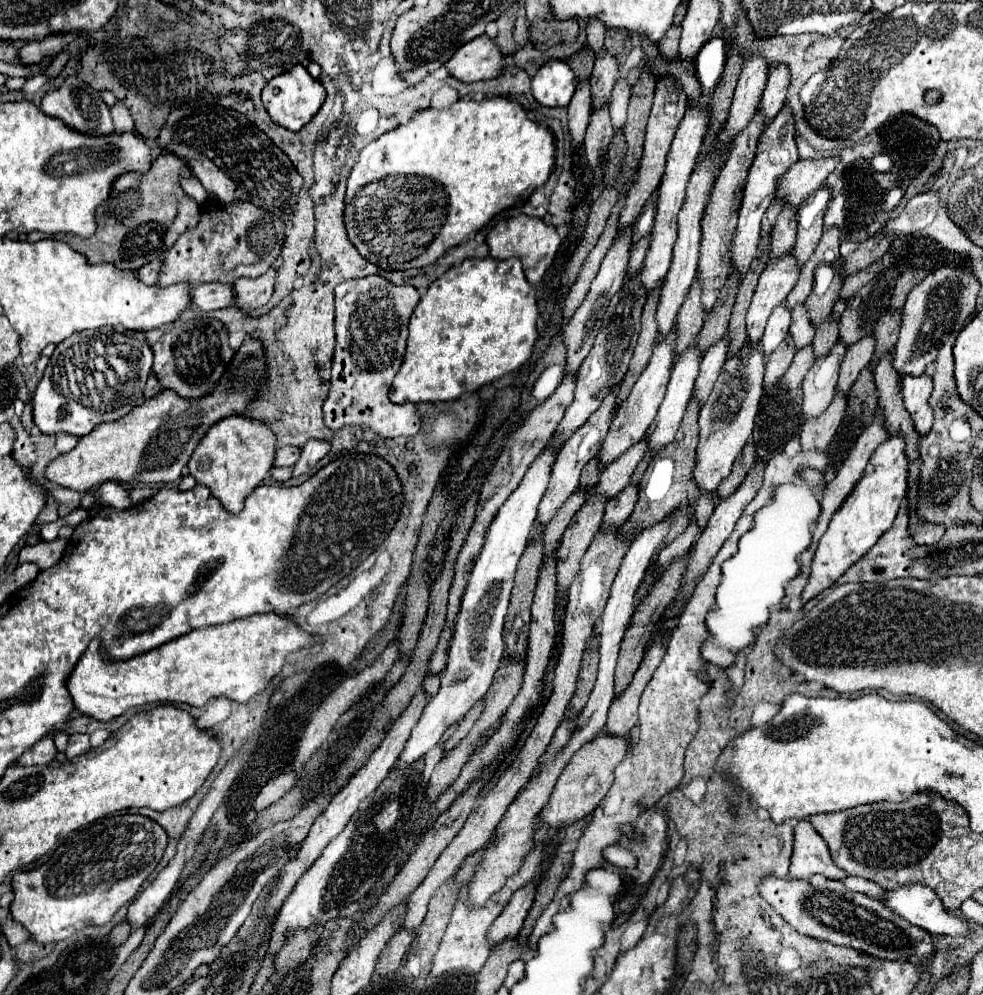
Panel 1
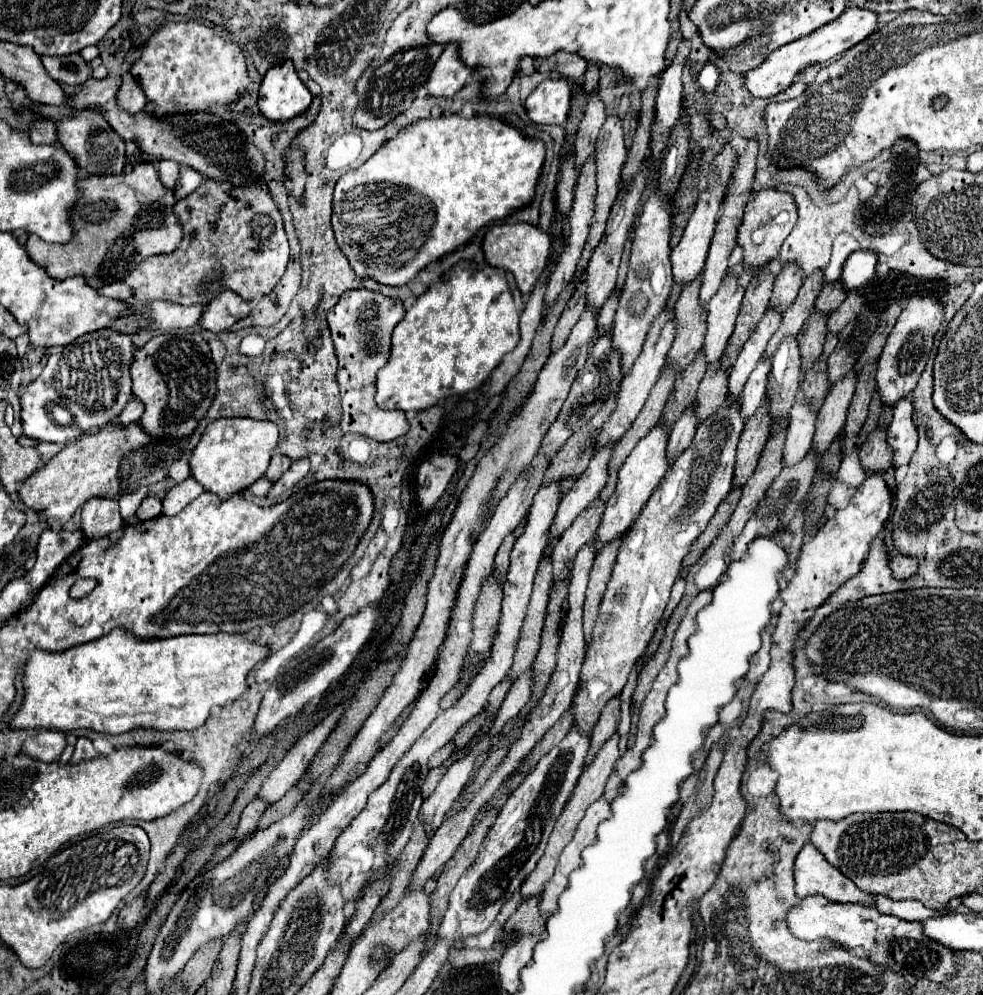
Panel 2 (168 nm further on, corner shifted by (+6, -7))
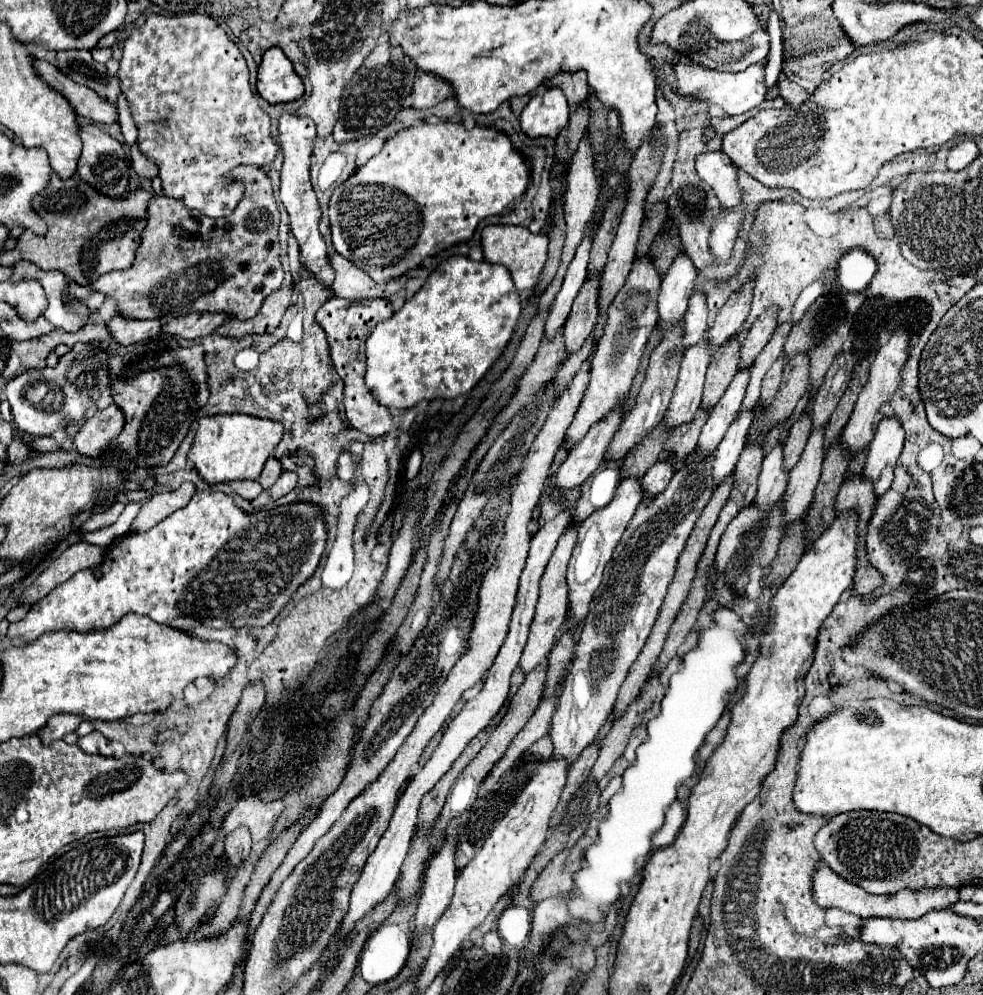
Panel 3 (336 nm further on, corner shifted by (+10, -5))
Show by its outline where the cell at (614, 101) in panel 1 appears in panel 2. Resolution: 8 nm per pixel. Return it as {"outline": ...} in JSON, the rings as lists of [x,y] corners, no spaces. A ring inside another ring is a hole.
{"outline":[[[608,117],[604,127],[600,129],[600,135],[598,135],[598,143],[596,143],[596,197],[594,197],[594,215],[592,215],[592,221],[590,221],[590,231],[588,231],[588,239],[586,239],[586,245],[582,249],[582,255],[580,255],[580,261],[578,261],[578,267],[576,267],[576,273],[574,273],[574,279],[572,279],[572,287],[576,289],[584,279],[584,273],[586,273],[586,267],[588,267],[588,261],[594,253],[594,249],[598,247],[602,235],[604,235],[604,229],[606,229],[606,221],[608,221],[608,215],[610,215],[610,209],[618,197],[618,191],[620,191],[620,171],[622,171],[622,165],[626,163],[626,145],[624,145],[624,131],[622,131],[622,123],[618,117]]]}

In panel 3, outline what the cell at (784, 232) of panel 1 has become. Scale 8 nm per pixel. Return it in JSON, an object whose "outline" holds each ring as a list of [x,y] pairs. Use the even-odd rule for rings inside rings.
{"outline":[[[740,331],[736,337],[732,337],[732,341],[722,345],[714,353],[710,369],[706,373],[706,385],[704,385],[704,395],[702,395],[702,403],[708,409],[712,409],[718,403],[718,399],[724,395],[728,383],[732,381],[734,373],[738,371],[740,345],[742,345],[744,337],[746,337],[746,331]]]}

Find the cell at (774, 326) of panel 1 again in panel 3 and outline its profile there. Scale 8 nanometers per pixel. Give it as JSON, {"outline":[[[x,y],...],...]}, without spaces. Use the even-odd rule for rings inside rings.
{"outline":[[[740,411],[738,417],[728,427],[728,433],[724,435],[722,443],[716,449],[716,459],[714,459],[714,483],[716,485],[726,475],[732,473],[732,469],[734,469],[734,465],[746,445],[746,437],[748,437],[752,421],[754,421],[754,411],[752,413]]]}

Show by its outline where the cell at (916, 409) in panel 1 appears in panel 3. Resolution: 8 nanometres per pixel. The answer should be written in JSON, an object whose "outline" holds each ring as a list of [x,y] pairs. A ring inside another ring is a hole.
{"outline":[[[896,415],[880,421],[868,449],[864,475],[874,479],[876,495],[884,495],[894,479],[894,469],[904,447],[904,427]]]}

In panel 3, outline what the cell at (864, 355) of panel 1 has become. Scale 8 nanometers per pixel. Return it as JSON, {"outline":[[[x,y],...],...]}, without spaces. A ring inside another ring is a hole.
{"outline":[[[822,425],[820,429],[814,429],[810,433],[804,453],[790,473],[788,489],[782,497],[782,501],[784,501],[784,529],[792,521],[800,519],[808,511],[808,505],[812,503],[814,489],[820,479],[820,467],[824,461],[824,431],[826,431],[826,425]]]}

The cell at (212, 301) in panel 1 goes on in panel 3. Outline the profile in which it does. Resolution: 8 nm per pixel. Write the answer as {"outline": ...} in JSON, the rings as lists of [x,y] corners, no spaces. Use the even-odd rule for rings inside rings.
{"outline":[[[116,315],[108,323],[110,333],[122,345],[132,345],[132,343],[138,343],[150,337],[158,337],[162,327],[164,323],[160,319],[132,319],[124,315]]]}

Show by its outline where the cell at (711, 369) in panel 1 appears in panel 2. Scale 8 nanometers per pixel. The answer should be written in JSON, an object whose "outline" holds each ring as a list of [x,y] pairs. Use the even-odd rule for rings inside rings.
{"outline":[[[692,405],[684,413],[684,419],[680,419],[680,423],[676,423],[676,427],[670,431],[668,447],[666,447],[668,463],[678,459],[678,455],[690,445],[694,433],[696,433],[696,413],[694,413],[694,405]]]}

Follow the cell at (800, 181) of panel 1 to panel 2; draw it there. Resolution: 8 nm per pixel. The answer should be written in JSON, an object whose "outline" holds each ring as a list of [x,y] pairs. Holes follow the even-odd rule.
{"outline":[[[762,189],[754,199],[746,205],[742,225],[738,231],[738,245],[744,249],[744,259],[742,265],[756,275],[762,271],[772,259],[778,257],[780,247],[784,239],[790,235],[792,227],[796,225],[796,203],[788,193],[780,193],[776,189]]]}

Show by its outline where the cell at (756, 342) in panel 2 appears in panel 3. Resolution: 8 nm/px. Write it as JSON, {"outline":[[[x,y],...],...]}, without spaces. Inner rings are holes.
{"outline":[[[738,369],[730,381],[726,393],[710,411],[710,417],[698,439],[698,449],[702,455],[710,455],[718,447],[728,425],[734,421],[736,413],[740,411],[740,405],[742,405],[744,393],[746,393],[746,385],[748,385],[748,377],[750,377],[750,369]]]}

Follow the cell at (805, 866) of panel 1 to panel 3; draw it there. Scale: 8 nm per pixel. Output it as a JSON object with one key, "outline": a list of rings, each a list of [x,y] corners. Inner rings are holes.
{"outline":[[[818,863],[814,869],[814,877],[812,877],[812,899],[820,905],[820,907],[836,907],[848,913],[854,913],[862,919],[868,917],[892,917],[892,919],[914,919],[914,917],[922,917],[924,913],[932,911],[932,909],[944,909],[950,907],[952,903],[958,901],[958,889],[924,889],[924,891],[910,891],[910,889],[902,889],[894,895],[872,895],[868,891],[864,891],[862,887],[842,879],[840,875],[836,875],[826,863]]]}

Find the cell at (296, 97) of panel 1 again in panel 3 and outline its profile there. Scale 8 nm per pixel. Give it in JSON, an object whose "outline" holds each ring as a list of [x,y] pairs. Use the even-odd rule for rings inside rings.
{"outline":[[[268,49],[258,67],[258,93],[270,103],[290,103],[304,95],[304,83],[296,75],[288,57],[278,49]]]}

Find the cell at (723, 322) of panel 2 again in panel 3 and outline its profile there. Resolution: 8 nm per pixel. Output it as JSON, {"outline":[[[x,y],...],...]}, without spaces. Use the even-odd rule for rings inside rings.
{"outline":[[[704,339],[700,341],[700,345],[692,345],[692,349],[684,353],[676,393],[664,415],[666,425],[676,427],[694,419],[694,413],[700,407],[704,377],[706,377],[710,361],[712,361],[712,353],[704,349]]]}

